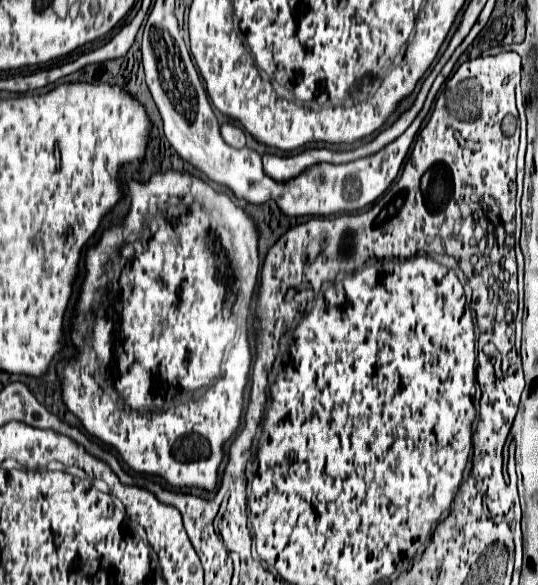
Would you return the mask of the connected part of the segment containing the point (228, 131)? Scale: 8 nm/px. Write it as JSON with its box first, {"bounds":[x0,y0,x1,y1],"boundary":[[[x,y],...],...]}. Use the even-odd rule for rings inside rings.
{"bounds":[220,122,246,148],"boundary":[[[224,122],[220,126],[220,134],[224,138],[224,142],[232,148],[244,148],[246,146],[246,132],[238,126],[234,126],[232,122]]]}

